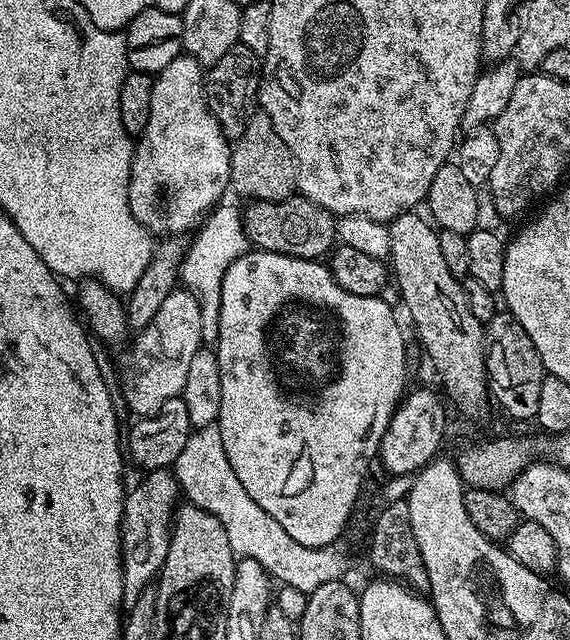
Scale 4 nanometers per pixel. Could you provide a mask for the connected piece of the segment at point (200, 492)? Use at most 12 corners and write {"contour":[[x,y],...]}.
{"contour":[[218,426],[192,430],[173,470],[225,525],[236,557],[309,593],[331,555],[293,541],[237,481]]}

